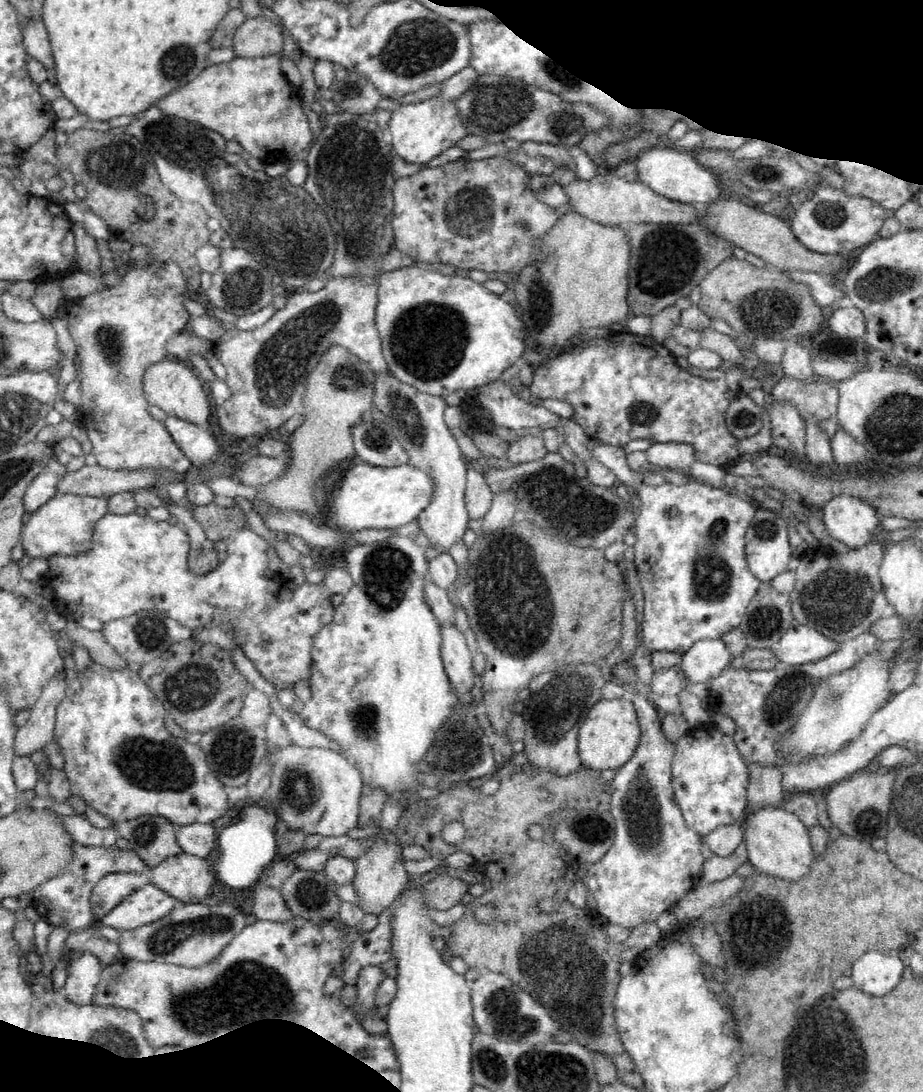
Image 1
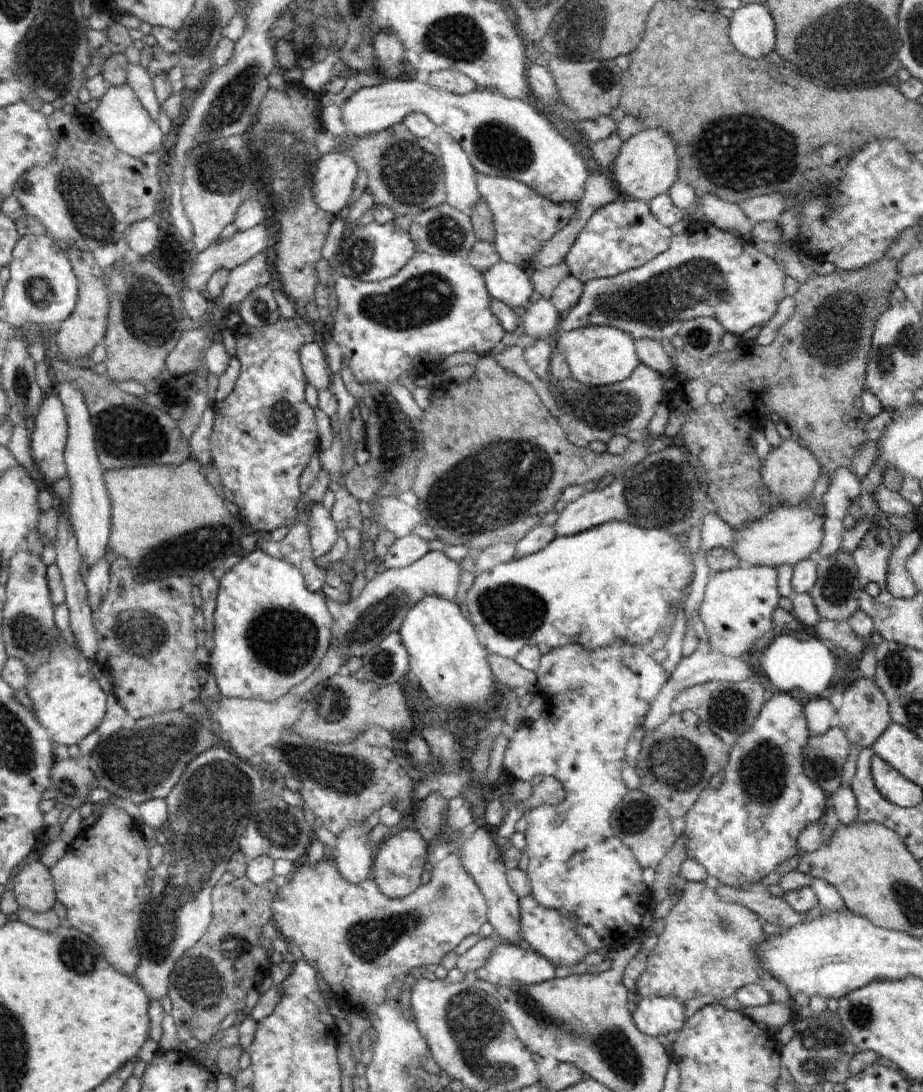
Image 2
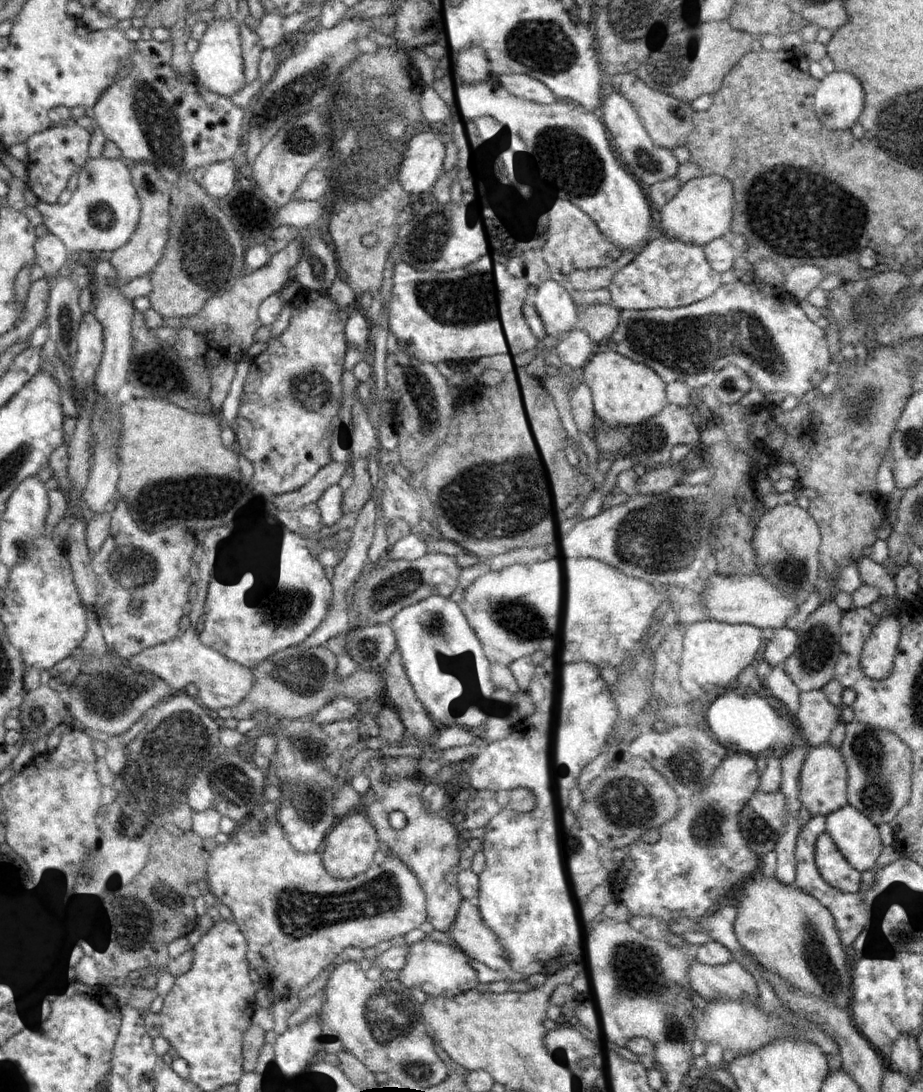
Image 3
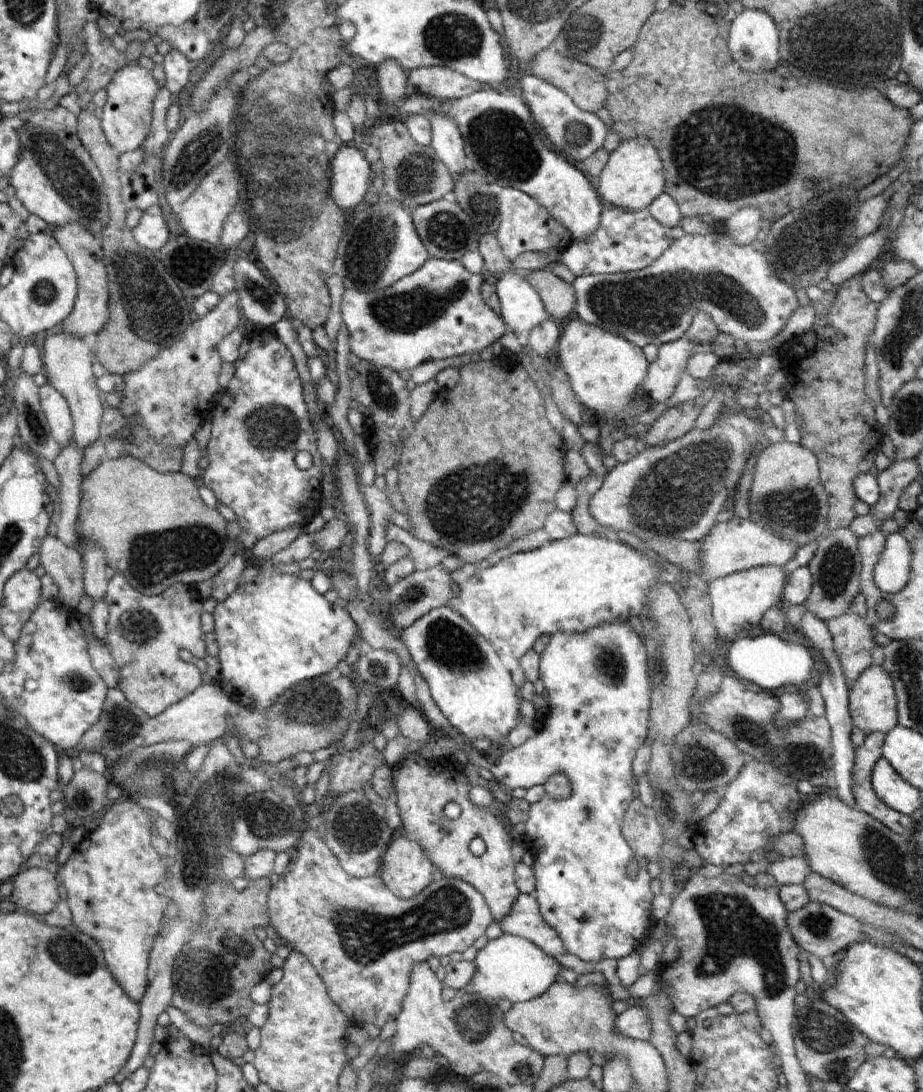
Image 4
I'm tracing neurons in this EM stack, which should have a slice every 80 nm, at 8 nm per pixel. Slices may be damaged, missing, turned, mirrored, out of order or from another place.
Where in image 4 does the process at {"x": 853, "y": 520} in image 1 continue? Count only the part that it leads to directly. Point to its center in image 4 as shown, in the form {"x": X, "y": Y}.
{"x": 351, "y": 172}

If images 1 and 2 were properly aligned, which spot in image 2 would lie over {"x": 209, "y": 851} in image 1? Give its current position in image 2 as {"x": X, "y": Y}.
{"x": 826, "y": 700}

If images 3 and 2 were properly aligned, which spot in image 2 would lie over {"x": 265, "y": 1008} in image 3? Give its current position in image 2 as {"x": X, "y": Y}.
{"x": 353, "y": 1038}

